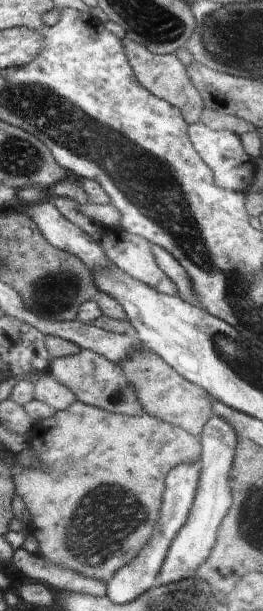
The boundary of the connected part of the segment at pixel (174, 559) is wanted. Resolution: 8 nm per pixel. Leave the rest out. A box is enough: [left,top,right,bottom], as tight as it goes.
[157,416,239,586]

